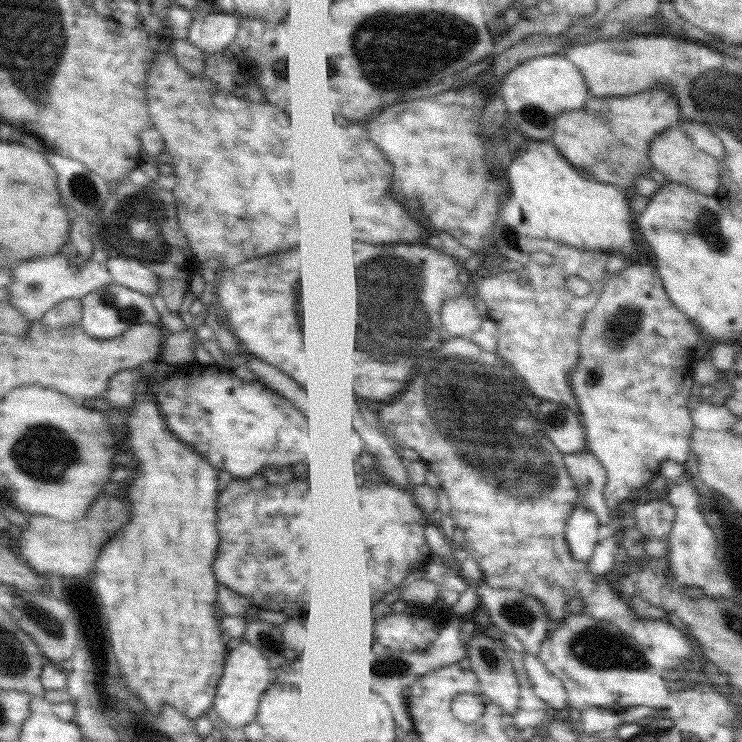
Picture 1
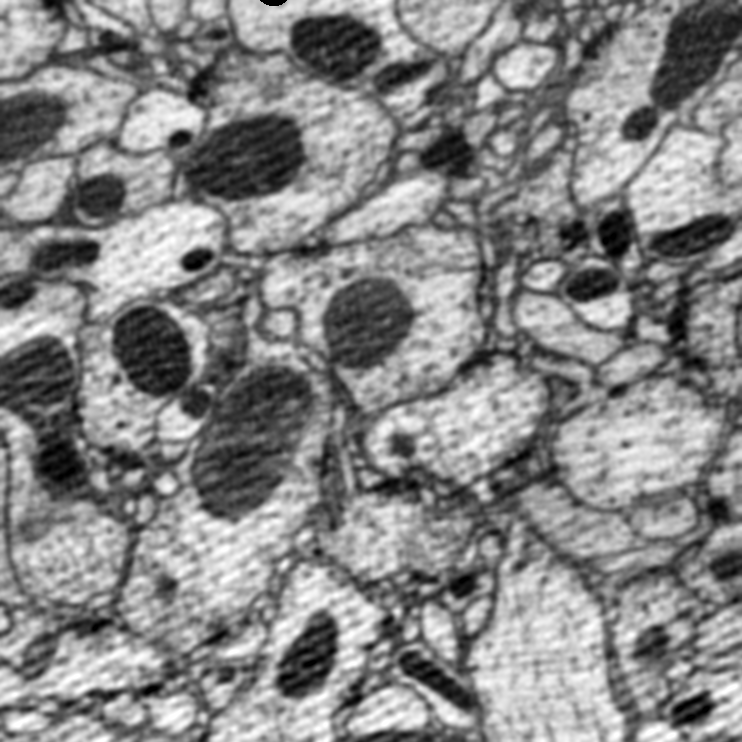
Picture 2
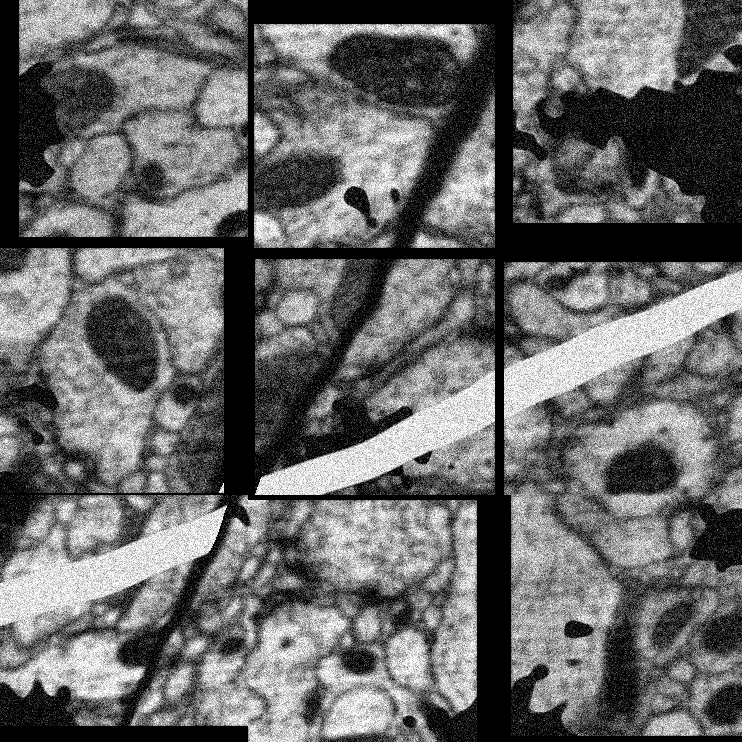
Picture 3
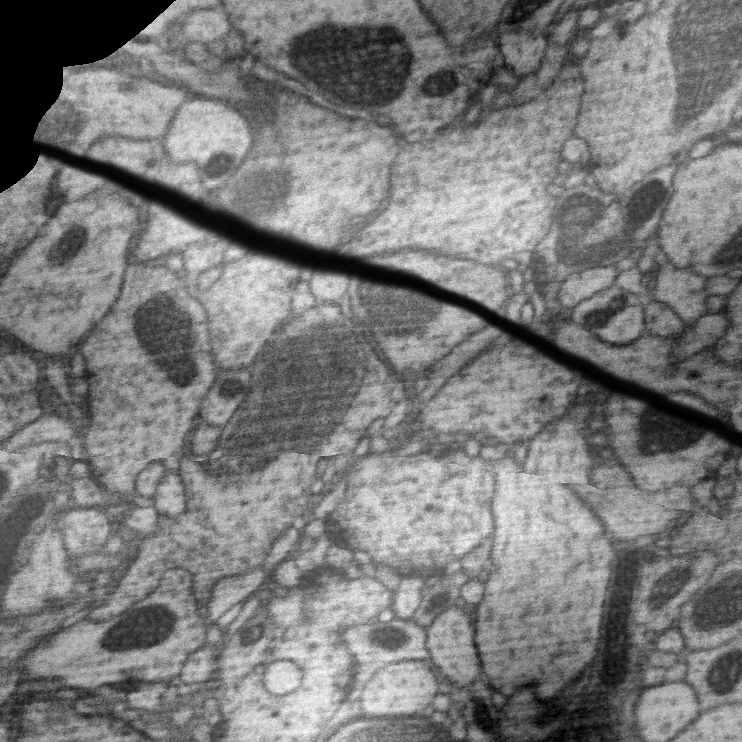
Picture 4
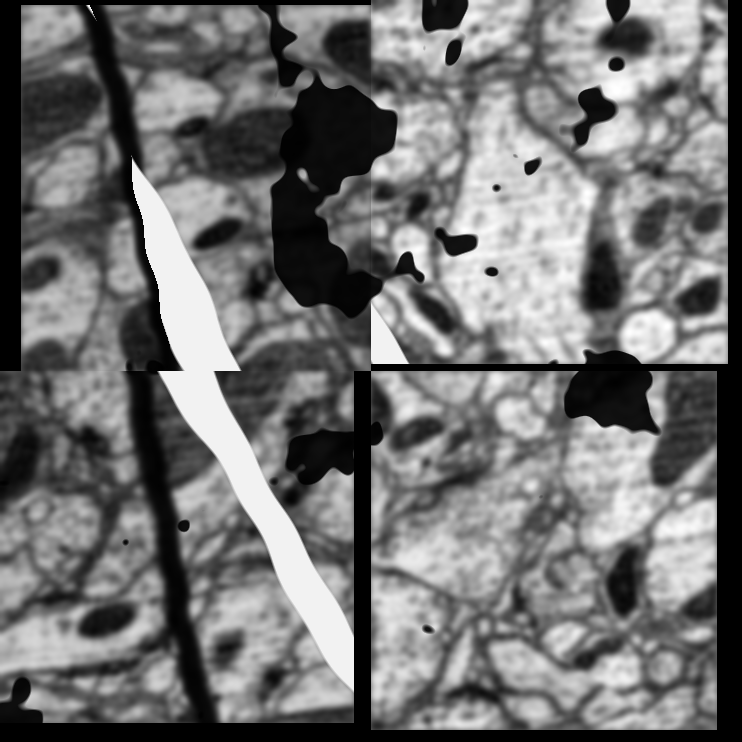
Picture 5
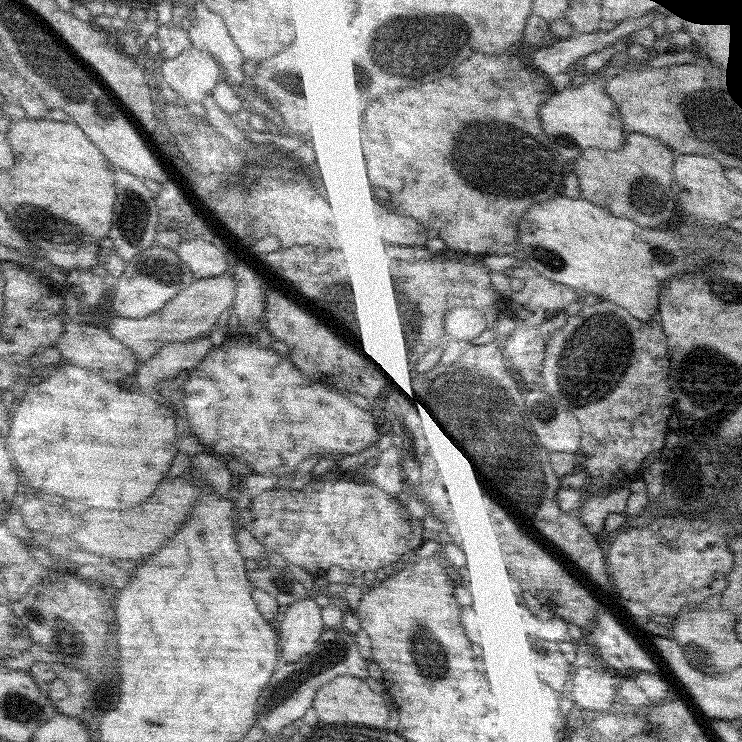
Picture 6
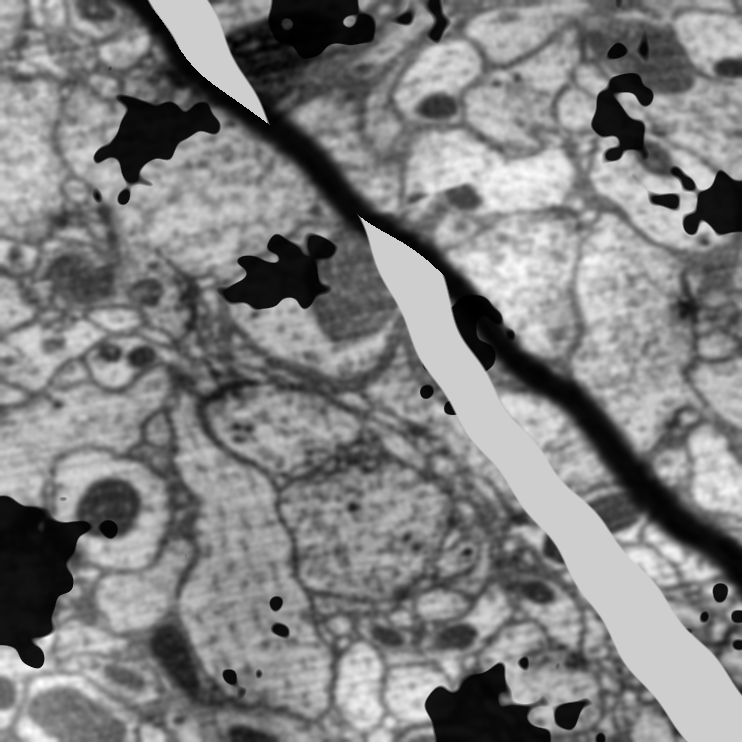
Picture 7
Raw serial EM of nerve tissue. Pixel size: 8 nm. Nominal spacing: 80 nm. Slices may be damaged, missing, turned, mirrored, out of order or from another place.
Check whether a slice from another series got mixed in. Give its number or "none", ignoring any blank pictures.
none

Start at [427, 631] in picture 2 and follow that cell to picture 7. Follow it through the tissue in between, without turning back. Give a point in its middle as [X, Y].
[360, 676]

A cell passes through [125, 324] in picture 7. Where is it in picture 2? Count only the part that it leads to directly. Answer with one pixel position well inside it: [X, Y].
[542, 277]

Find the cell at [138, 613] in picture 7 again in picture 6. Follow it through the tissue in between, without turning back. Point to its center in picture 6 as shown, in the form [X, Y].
[119, 534]

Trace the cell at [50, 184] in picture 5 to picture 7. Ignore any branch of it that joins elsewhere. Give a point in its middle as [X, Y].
[575, 110]

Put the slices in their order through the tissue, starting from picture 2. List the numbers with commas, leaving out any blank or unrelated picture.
2, 6, 5, 3, 4, 1, 7

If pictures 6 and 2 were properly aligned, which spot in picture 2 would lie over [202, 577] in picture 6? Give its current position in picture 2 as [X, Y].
[532, 581]

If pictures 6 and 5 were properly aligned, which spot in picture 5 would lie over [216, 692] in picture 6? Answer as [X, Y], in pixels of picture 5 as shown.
[489, 302]

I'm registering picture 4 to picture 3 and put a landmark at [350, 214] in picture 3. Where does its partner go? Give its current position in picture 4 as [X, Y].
[311, 227]

